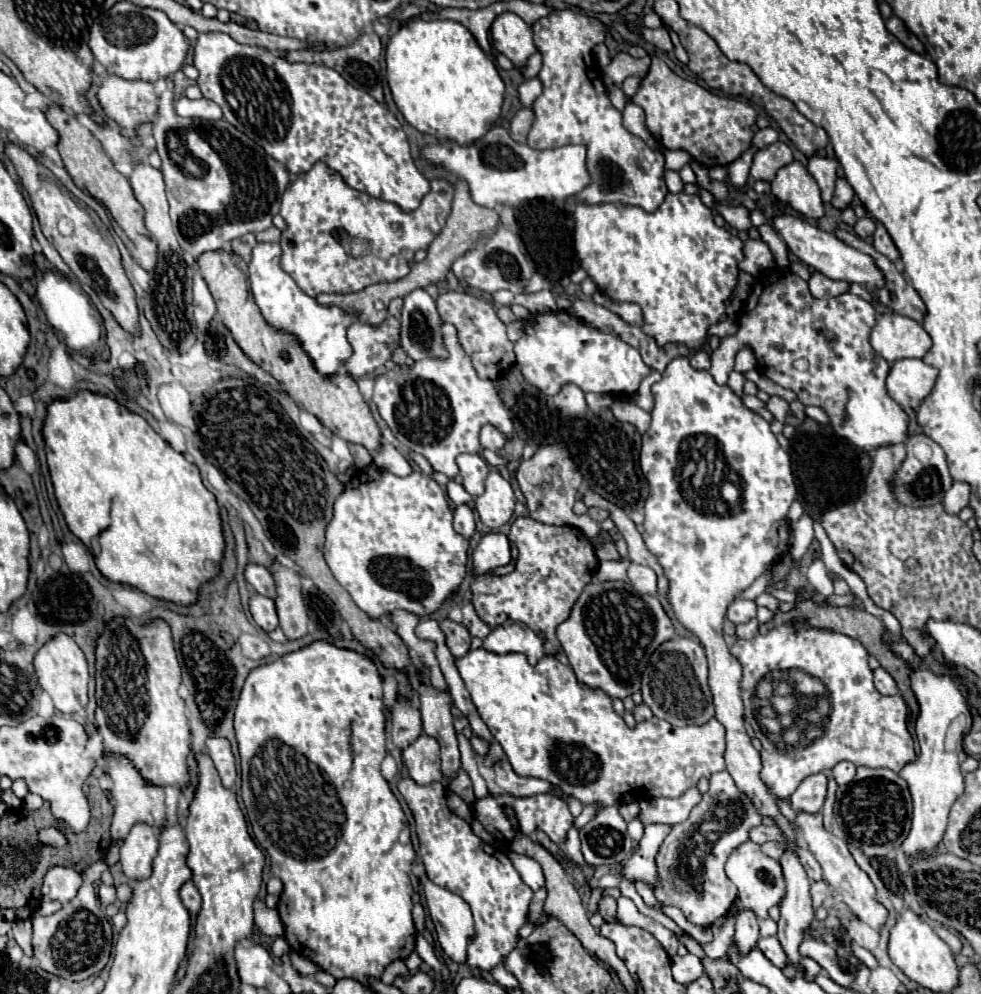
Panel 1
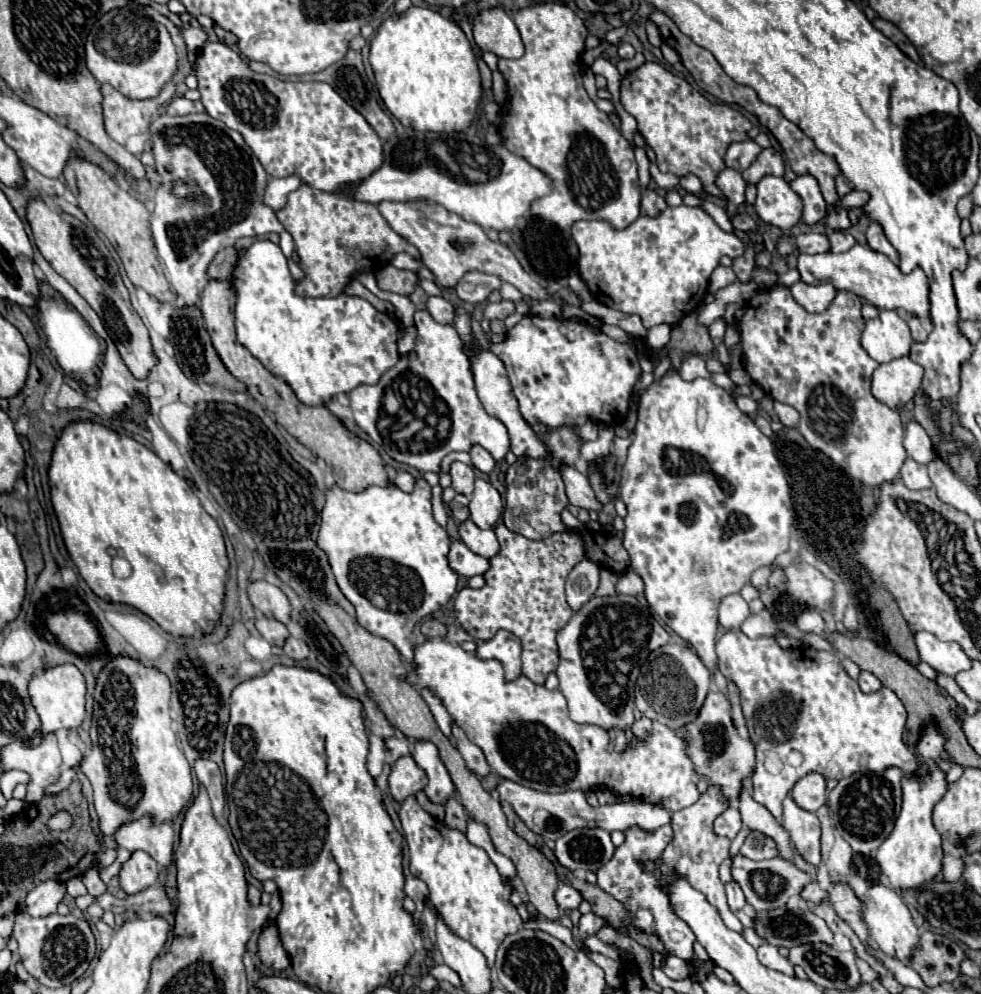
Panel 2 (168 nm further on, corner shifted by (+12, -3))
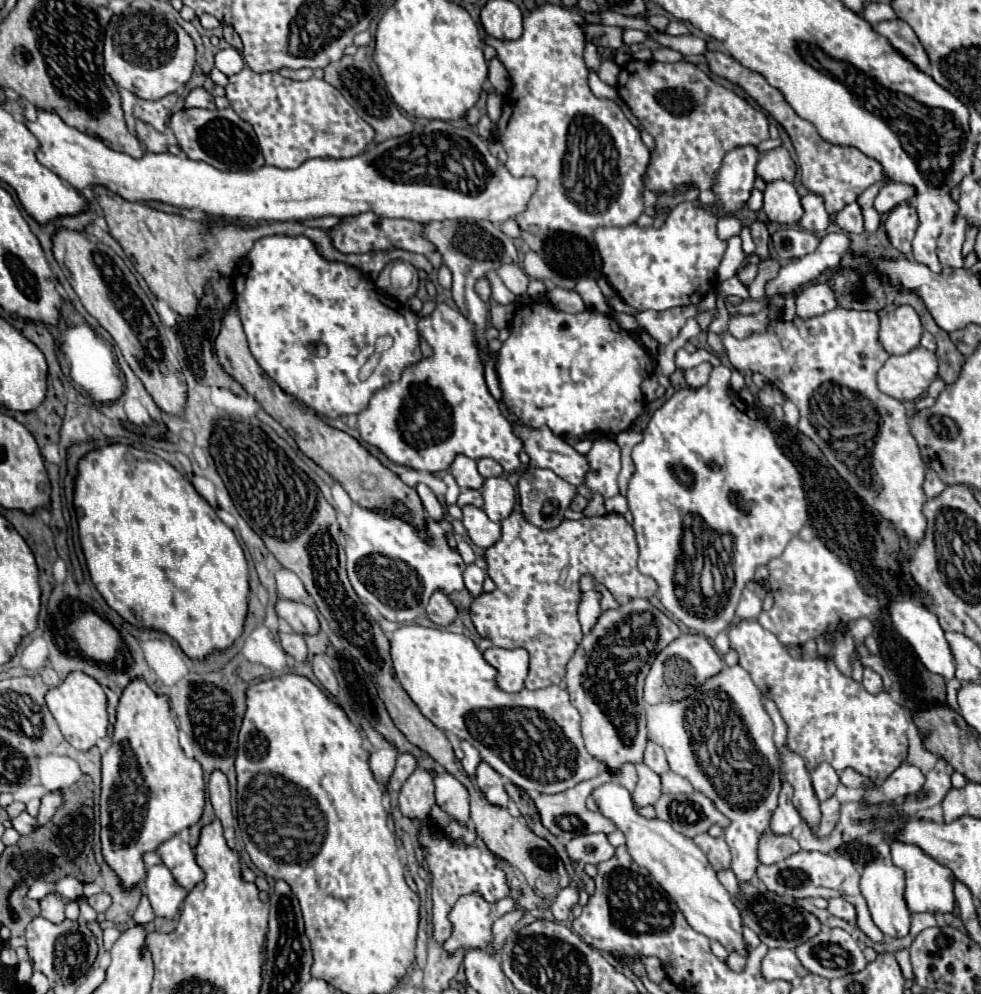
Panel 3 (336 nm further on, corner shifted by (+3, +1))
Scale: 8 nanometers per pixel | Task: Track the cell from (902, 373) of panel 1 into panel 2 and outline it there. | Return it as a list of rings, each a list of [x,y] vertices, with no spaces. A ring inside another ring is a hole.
[[[900,357],[878,365],[872,377],[872,395],[888,407],[900,407],[920,389],[924,369],[910,357]]]

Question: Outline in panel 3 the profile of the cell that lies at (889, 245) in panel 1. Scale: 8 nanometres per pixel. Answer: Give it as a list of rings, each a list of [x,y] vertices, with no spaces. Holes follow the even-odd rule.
[[[901,203],[889,213],[885,221],[885,229],[891,243],[901,253],[911,255],[911,241],[917,231],[917,211],[909,203]]]

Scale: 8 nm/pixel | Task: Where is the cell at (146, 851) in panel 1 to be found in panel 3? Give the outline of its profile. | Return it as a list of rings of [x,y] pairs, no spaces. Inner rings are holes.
[[[155,865],[147,869],[143,891],[149,897],[155,915],[165,919],[173,919],[187,897],[187,891],[173,879],[171,871],[165,865]]]

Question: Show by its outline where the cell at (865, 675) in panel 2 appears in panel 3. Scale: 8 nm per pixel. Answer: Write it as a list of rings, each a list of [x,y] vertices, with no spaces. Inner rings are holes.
[[[865,667],[865,677],[863,677],[863,687],[869,691],[869,693],[881,693],[883,691],[883,681],[881,677],[871,669],[871,667]]]

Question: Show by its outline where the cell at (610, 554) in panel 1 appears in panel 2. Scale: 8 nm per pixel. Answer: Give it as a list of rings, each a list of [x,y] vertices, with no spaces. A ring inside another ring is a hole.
[[[600,567],[600,585],[596,595],[604,597],[604,595],[614,595],[616,593],[616,573],[610,571],[608,567]]]

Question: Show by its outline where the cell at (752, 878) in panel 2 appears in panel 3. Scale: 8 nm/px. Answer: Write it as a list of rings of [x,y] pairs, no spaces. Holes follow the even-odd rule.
[[[799,851],[791,855],[789,859],[773,865],[759,865],[757,867],[759,879],[765,883],[765,887],[777,895],[791,895],[793,899],[805,899],[805,897],[823,897],[823,899],[833,899],[841,897],[855,905],[857,909],[857,927],[871,937],[877,943],[883,943],[883,933],[877,929],[873,923],[869,909],[865,905],[865,899],[861,897],[859,891],[859,871],[855,869],[853,861],[843,855],[827,855],[819,851]]]

